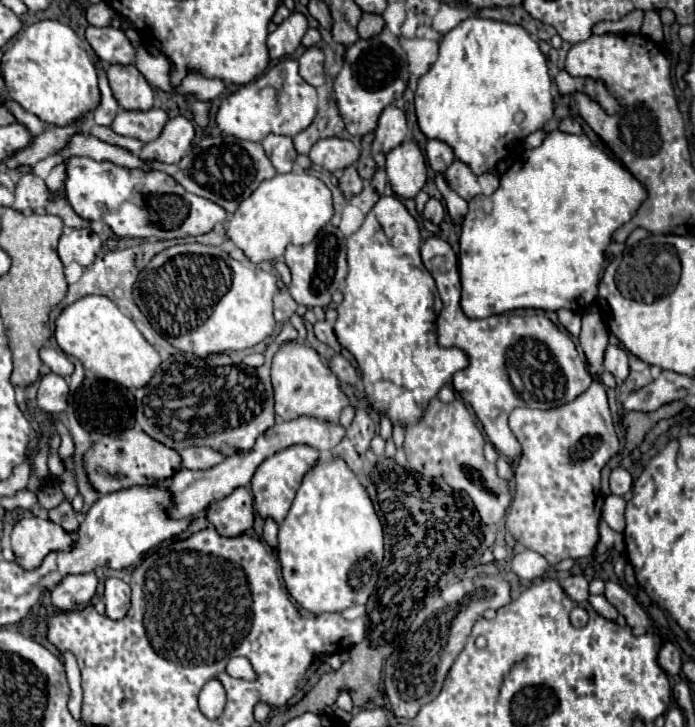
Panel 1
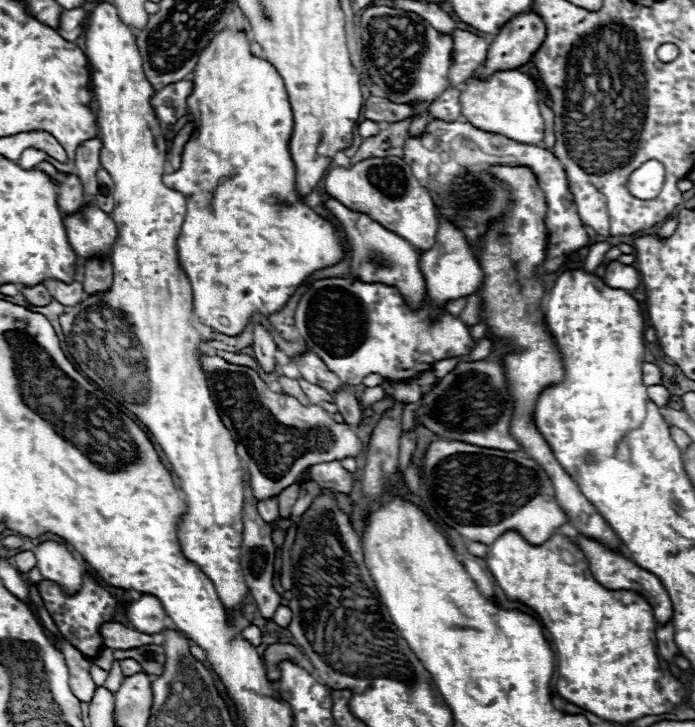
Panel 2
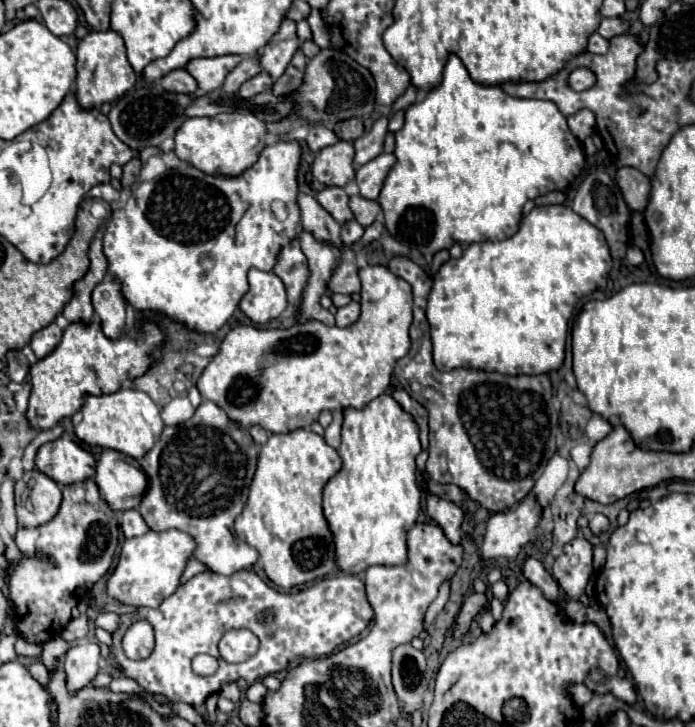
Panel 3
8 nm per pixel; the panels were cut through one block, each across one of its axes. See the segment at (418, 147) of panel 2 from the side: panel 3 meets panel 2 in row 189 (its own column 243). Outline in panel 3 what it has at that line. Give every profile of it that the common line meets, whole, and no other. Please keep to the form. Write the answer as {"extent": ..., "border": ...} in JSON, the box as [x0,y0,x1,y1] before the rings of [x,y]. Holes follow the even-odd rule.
{"extent":[138,400,258,574],"border":[[[206,400],[196,408],[196,414],[188,422],[176,428],[170,426],[164,428],[156,446],[140,460],[144,472],[148,474],[150,484],[138,510],[152,530],[178,528],[194,536],[194,540],[198,542],[194,558],[204,562],[212,572],[234,574],[238,570],[252,568],[258,560],[258,552],[246,542],[234,538],[232,526],[234,518],[242,512],[246,504],[248,486],[256,470],[256,460],[258,460],[258,446],[256,442],[252,442],[248,428],[240,428],[236,422],[228,418],[228,414],[224,414],[224,410],[220,410],[220,406],[216,406],[216,402]]]}

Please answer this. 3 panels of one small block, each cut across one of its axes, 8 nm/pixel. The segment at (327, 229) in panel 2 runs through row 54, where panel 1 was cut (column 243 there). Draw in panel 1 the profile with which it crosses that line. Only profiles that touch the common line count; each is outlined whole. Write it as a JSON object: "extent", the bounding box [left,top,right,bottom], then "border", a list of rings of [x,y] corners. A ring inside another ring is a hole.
{"extent":[224,174,334,264],"border":[[[276,174],[270,180],[264,180],[244,202],[240,202],[238,210],[232,214],[232,218],[228,222],[224,222],[226,228],[226,236],[244,252],[244,256],[252,262],[252,264],[260,264],[264,260],[276,260],[284,254],[288,244],[308,244],[314,240],[314,236],[318,234],[318,230],[330,222],[334,214],[332,208],[332,194],[326,188],[326,184],[312,176],[312,174]]]}

